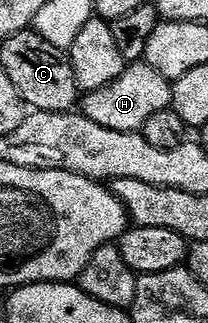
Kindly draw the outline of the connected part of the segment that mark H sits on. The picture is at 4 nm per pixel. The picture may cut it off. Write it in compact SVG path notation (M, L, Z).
M131 62L115 81L86 93L81 100L81 112L97 122L97 126L105 126L105 130L139 132L151 115L171 107L171 86L172 81L157 74L153 66L145 62Z

